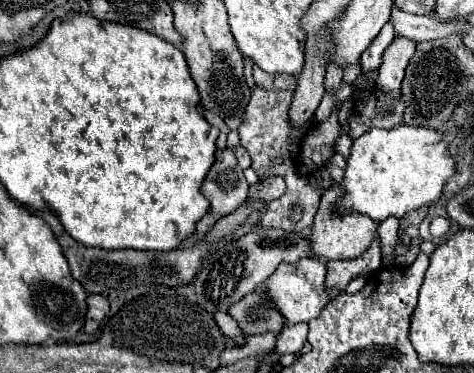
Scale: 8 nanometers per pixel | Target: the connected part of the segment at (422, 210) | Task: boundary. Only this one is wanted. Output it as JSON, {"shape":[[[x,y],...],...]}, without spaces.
{"shape":[[[427,205],[427,207],[419,207],[419,209],[411,211],[411,213],[407,213],[407,215],[401,219],[401,231],[403,231],[403,227],[407,227],[407,225],[417,225],[417,227],[419,227],[419,223],[427,217],[429,207],[431,207],[431,205]]]}

